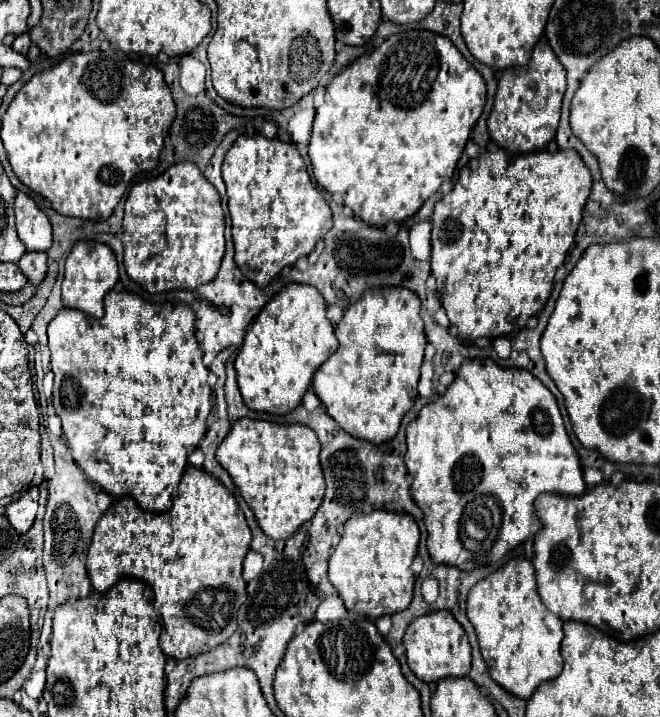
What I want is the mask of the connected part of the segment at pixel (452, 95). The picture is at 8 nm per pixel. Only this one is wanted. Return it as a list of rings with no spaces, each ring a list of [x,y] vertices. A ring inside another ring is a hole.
[[[412,30],[412,32],[404,32],[404,34],[394,34],[388,40],[384,40],[384,44],[378,46],[372,54],[360,56],[354,64],[344,68],[344,72],[340,72],[328,84],[324,104],[316,110],[316,116],[314,116],[314,128],[312,128],[310,146],[308,146],[310,162],[314,168],[314,180],[326,192],[342,196],[344,204],[348,208],[352,208],[354,216],[364,220],[366,224],[372,224],[374,228],[384,228],[390,220],[404,222],[404,220],[412,218],[432,194],[436,194],[440,190],[444,180],[450,180],[454,176],[456,162],[458,162],[458,158],[460,158],[460,154],[470,138],[470,132],[472,132],[476,120],[480,118],[480,114],[484,110],[484,104],[486,104],[484,78],[474,70],[474,66],[458,52],[458,48],[446,36],[436,36],[434,32],[426,32],[426,30]]]

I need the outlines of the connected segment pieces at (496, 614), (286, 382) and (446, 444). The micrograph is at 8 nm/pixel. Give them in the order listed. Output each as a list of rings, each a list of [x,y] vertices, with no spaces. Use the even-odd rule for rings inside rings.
[[[522,558],[516,568],[502,568],[480,580],[468,594],[466,610],[478,634],[490,678],[506,692],[528,700],[542,682],[550,682],[562,672],[562,620],[542,604],[532,562]]]
[[[314,286],[282,288],[256,316],[234,360],[238,388],[250,410],[284,416],[302,402],[316,368],[338,348],[334,326],[326,318],[326,302]]]
[[[490,358],[466,360],[446,394],[436,402],[426,404],[418,418],[408,424],[406,442],[408,452],[404,464],[412,476],[410,492],[412,500],[416,500],[424,512],[428,552],[434,564],[458,564],[460,570],[474,570],[492,564],[540,530],[540,520],[534,510],[538,494],[556,492],[564,496],[580,496],[586,490],[580,458],[566,434],[552,392],[530,372],[500,368]]]

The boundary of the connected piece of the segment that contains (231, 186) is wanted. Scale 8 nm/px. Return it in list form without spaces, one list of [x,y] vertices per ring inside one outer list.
[[[240,136],[232,148],[226,152],[222,164],[222,178],[228,190],[228,210],[232,218],[232,238],[234,238],[234,260],[240,272],[248,276],[258,288],[264,288],[272,278],[276,278],[282,268],[294,266],[298,258],[308,256],[324,234],[332,228],[332,212],[320,190],[312,184],[306,164],[292,142],[282,142],[278,138]]]

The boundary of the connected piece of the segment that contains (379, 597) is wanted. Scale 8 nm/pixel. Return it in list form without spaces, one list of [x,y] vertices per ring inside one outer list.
[[[374,510],[372,514],[364,516],[354,516],[344,524],[344,534],[334,548],[330,556],[330,566],[328,566],[328,578],[338,590],[340,598],[344,600],[346,610],[370,618],[378,616],[392,616],[404,608],[408,608],[414,592],[414,574],[410,570],[412,560],[418,550],[418,540],[420,532],[412,516],[402,514],[402,512],[388,512],[388,510]]]

